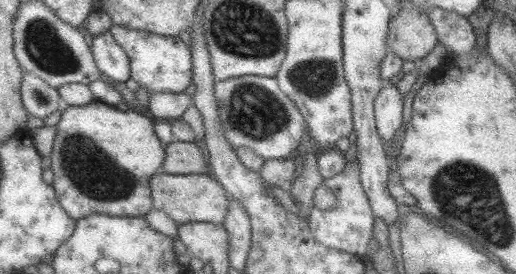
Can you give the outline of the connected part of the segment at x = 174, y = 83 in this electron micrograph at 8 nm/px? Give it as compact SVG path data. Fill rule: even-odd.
M112 25L109 33L128 55L131 78L149 92L180 93L192 84L192 51L179 37L152 34L150 31L138 31L132 28Z

